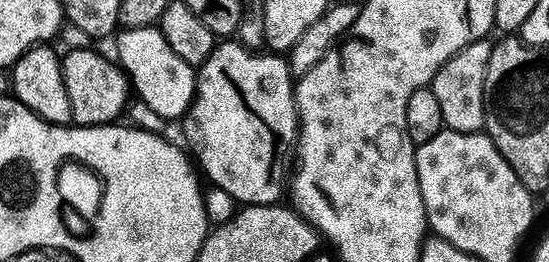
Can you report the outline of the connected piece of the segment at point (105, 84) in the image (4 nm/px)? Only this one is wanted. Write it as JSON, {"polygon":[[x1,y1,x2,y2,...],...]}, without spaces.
{"polygon":[[86,48,67,53,62,60,63,78,70,96,73,123,80,126,107,126,117,123,132,98,124,94,129,77,117,64,113,64,95,49]]}

